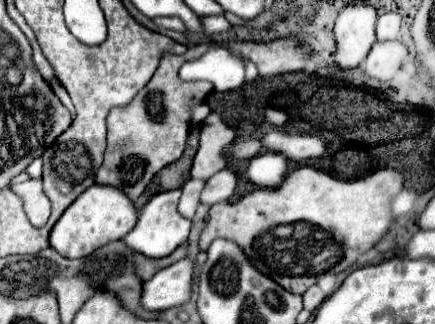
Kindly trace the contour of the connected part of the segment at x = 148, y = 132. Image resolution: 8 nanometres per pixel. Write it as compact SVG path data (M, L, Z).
M197 44L187 48L185 54L175 56L171 52L163 52L161 62L153 78L147 82L143 90L127 106L111 108L107 116L107 142L125 142L119 146L107 146L105 160L97 172L97 184L113 186L125 192L131 200L137 200L151 178L167 164L179 160L187 140L187 122L189 122L189 108L193 104L203 102L203 98L211 92L209 84L199 82L183 82L177 74L181 64L189 60L197 60L207 50L205 44Z

